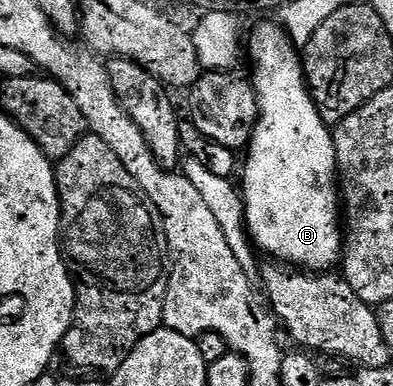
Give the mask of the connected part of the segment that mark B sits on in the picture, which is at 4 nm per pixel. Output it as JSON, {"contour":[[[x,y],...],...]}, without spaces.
{"contour":[[[276,21],[254,28],[249,38],[249,54],[253,57],[251,81],[257,89],[257,103],[261,109],[253,138],[247,147],[249,159],[243,162],[245,225],[249,237],[258,251],[266,250],[271,257],[282,258],[285,261],[282,263],[309,272],[332,271],[333,265],[336,262],[338,265],[343,258],[343,226],[339,221],[339,175],[333,130],[317,110],[317,102],[305,81],[305,67],[298,47]]]}

